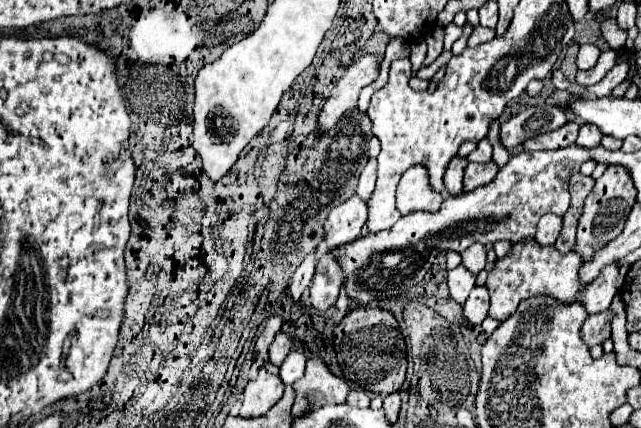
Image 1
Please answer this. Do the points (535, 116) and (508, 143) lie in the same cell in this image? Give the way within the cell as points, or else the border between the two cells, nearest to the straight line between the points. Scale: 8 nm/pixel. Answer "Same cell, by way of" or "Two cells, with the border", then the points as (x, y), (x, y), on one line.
Same cell, by way of (522, 134)

